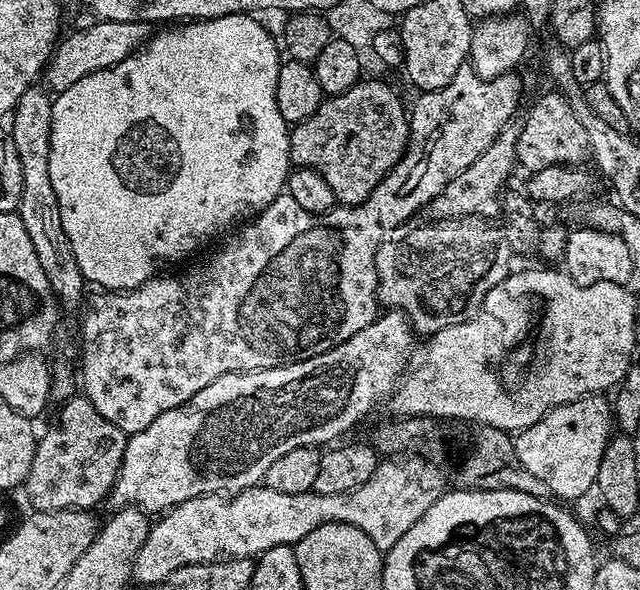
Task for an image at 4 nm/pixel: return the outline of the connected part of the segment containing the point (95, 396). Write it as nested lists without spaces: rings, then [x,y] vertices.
[[[466,64],[459,68],[459,72],[455,72],[455,76],[451,76],[451,84],[418,93],[416,95],[417,103],[408,111],[409,142],[405,145],[405,155],[397,161],[395,168],[391,168],[387,177],[370,192],[367,200],[363,200],[358,206],[338,205],[326,214],[312,214],[299,208],[299,204],[295,204],[293,197],[288,192],[283,192],[275,200],[271,200],[271,204],[267,204],[267,208],[263,208],[263,212],[259,212],[256,218],[246,221],[236,231],[238,234],[234,238],[226,237],[224,239],[226,242],[222,244],[221,250],[215,251],[206,262],[201,262],[198,266],[183,271],[182,274],[158,273],[143,284],[139,284],[139,288],[134,290],[124,292],[107,290],[97,292],[93,299],[90,297],[88,299],[88,302],[90,301],[89,311],[86,312],[85,323],[81,326],[79,386],[84,397],[89,398],[91,404],[95,404],[95,408],[102,413],[104,418],[111,420],[111,424],[115,424],[115,428],[119,428],[128,436],[135,432],[143,432],[143,428],[147,428],[147,424],[151,424],[151,420],[155,420],[155,416],[159,416],[171,408],[179,408],[179,404],[191,400],[191,396],[195,396],[195,392],[207,388],[207,384],[211,384],[211,380],[219,380],[219,376],[242,374],[244,370],[266,370],[276,366],[286,366],[289,362],[298,362],[311,356],[319,356],[323,352],[343,344],[343,340],[351,340],[351,336],[355,336],[355,332],[363,332],[363,328],[367,328],[367,324],[371,324],[379,316],[375,256],[379,252],[382,240],[392,230],[399,228],[399,224],[407,221],[415,211],[426,206],[431,200],[435,200],[435,196],[439,196],[439,192],[443,192],[443,188],[447,184],[451,184],[451,180],[455,180],[455,176],[459,176],[459,172],[471,168],[471,164],[475,164],[475,160],[479,160],[479,156],[483,156],[483,152],[487,152],[487,148],[491,148],[491,144],[497,139],[499,132],[503,132],[503,128],[510,125],[512,118],[509,117],[516,112],[517,105],[521,102],[521,78],[519,75],[520,73],[514,72],[494,78],[480,78],[473,71],[473,67]]]

